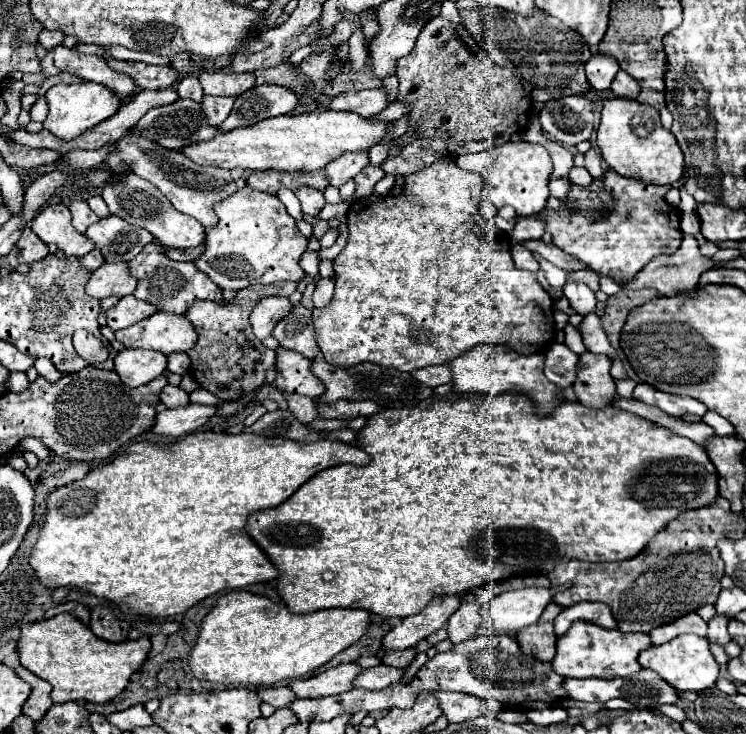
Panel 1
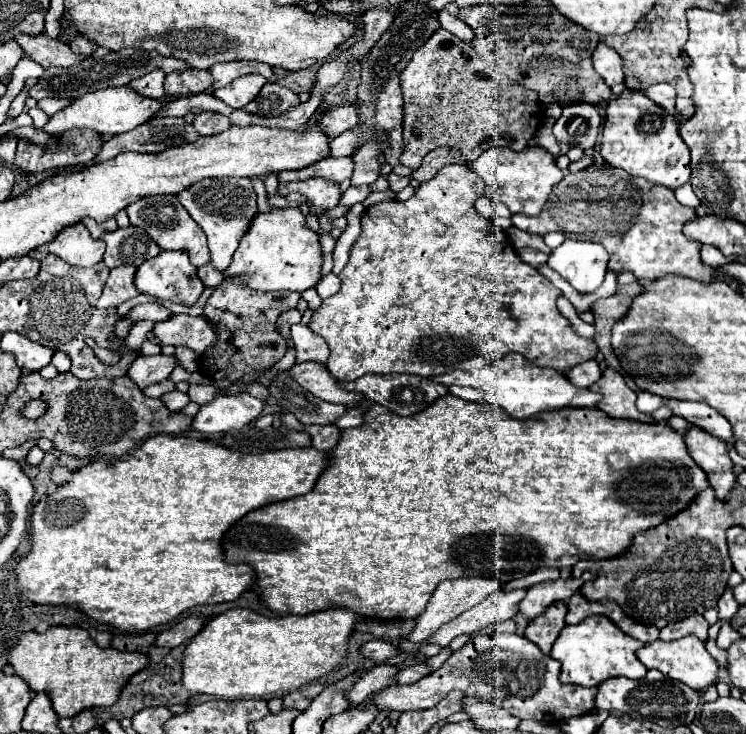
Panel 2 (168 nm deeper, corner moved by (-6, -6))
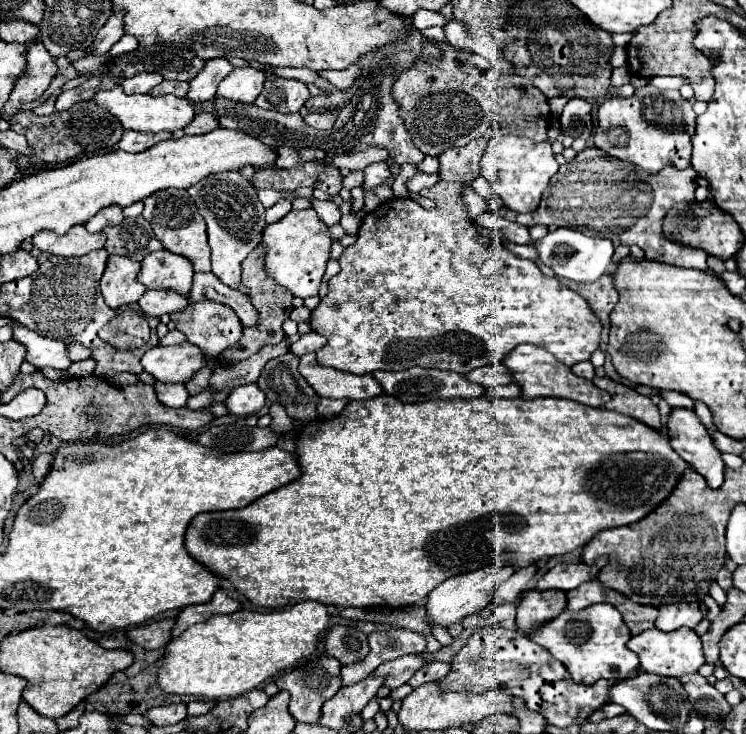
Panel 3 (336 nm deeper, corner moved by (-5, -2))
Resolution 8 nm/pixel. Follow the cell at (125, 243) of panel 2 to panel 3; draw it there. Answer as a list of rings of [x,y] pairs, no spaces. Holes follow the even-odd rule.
[[[144,217],[124,219],[120,225],[106,227],[104,233],[108,237],[104,249],[112,255],[126,255],[132,261],[142,261],[148,253],[162,249]]]

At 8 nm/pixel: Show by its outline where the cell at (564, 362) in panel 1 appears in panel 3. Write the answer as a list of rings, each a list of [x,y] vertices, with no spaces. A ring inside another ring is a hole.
[[[584,361],[584,363],[576,363],[572,367],[572,373],[578,375],[578,377],[584,377],[584,379],[594,379],[594,367],[590,361]]]

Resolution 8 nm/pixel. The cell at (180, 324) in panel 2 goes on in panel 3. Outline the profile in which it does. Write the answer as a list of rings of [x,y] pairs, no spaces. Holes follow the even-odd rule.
[[[202,301],[202,303],[190,303],[184,311],[172,313],[170,319],[176,323],[176,329],[182,331],[192,345],[198,345],[208,357],[220,355],[226,347],[234,345],[242,335],[242,323],[232,307],[214,303],[214,301]]]

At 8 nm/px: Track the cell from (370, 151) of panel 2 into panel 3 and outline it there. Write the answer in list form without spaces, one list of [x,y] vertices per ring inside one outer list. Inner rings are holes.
[[[372,163],[370,167],[366,167],[364,171],[364,189],[370,191],[374,187],[378,187],[382,181],[386,181],[390,177],[390,169],[386,163]]]

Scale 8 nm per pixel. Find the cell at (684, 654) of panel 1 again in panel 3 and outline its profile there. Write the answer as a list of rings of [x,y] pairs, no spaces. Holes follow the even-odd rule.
[[[656,627],[648,629],[628,641],[628,649],[632,649],[640,657],[640,667],[648,673],[656,675],[670,675],[670,677],[682,677],[690,673],[698,673],[698,669],[704,665],[704,651],[700,637],[694,629],[682,627],[672,633],[662,633]]]

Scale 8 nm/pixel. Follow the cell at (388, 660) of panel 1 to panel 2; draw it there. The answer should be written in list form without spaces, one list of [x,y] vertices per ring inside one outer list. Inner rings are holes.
[[[373,639],[373,641],[363,643],[361,649],[359,649],[359,653],[361,653],[365,659],[367,659],[367,657],[373,659],[375,663],[385,663],[387,659],[391,659],[391,657],[397,655],[395,647],[393,647],[391,643],[381,641],[381,639]]]

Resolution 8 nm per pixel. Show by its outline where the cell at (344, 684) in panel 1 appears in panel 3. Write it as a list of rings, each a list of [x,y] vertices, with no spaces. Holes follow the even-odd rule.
[[[404,655],[400,659],[388,661],[384,665],[380,665],[374,675],[376,677],[384,677],[384,687],[388,689],[396,689],[404,683],[408,683],[408,679],[412,677],[412,671],[420,669],[426,661],[422,661],[422,655]]]

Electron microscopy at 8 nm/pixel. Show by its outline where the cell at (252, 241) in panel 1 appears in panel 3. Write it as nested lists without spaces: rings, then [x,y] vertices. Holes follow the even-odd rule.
[[[292,209],[280,221],[266,225],[260,245],[266,249],[264,269],[276,283],[290,289],[294,297],[306,299],[318,295],[326,263],[330,259],[332,237],[328,233],[328,227],[318,219],[314,209]]]

